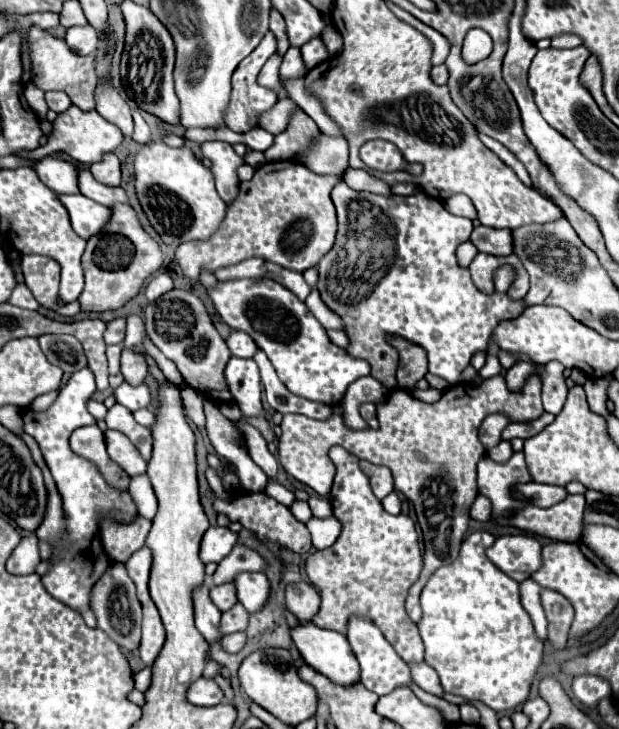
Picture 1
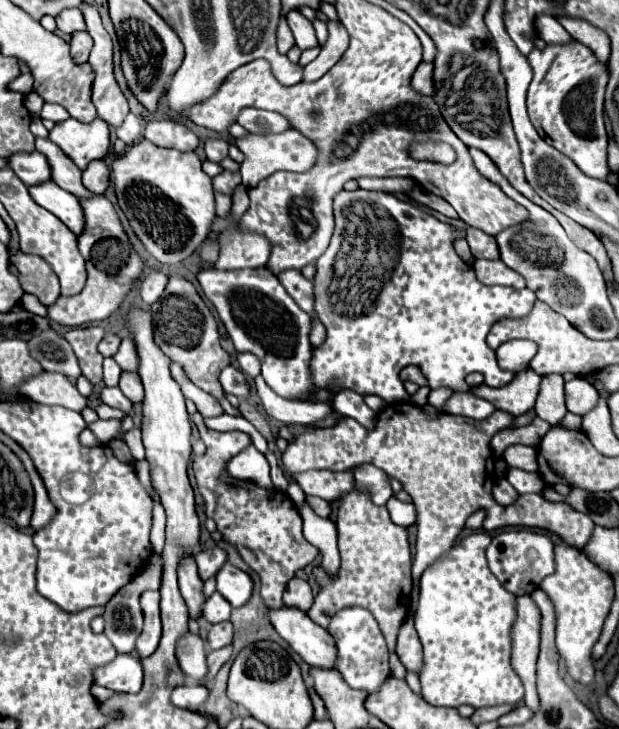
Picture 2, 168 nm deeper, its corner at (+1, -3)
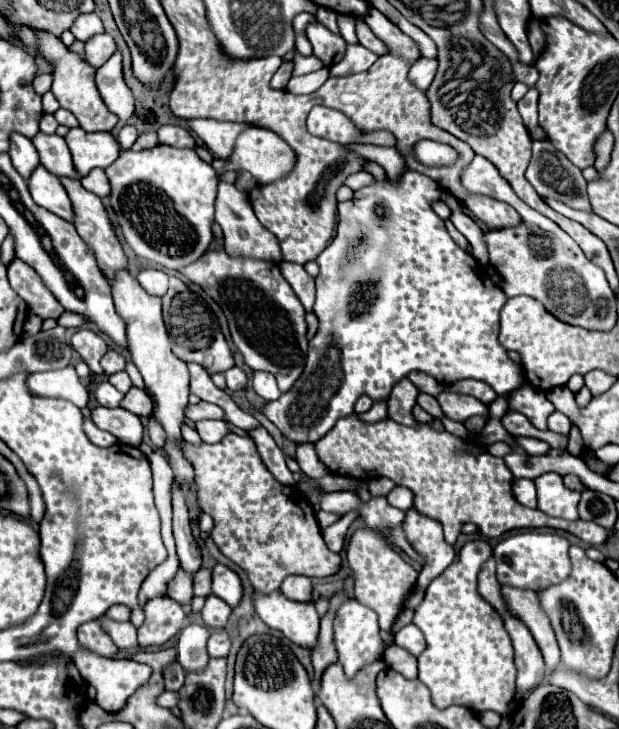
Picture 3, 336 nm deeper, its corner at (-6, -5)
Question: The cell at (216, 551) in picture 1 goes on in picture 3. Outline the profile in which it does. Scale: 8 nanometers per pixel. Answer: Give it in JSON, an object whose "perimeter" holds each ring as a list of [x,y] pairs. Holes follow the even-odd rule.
{"perimeter":[[[201,568],[193,576],[193,592],[195,592],[195,596],[209,596],[211,594],[211,570],[209,568]]]}

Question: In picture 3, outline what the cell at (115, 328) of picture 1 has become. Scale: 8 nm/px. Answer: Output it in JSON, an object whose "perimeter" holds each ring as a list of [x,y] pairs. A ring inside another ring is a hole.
{"perimeter":[[[107,350],[107,354],[101,358],[101,366],[107,374],[115,374],[125,368],[125,358],[123,358],[123,354],[119,354],[115,350]]]}

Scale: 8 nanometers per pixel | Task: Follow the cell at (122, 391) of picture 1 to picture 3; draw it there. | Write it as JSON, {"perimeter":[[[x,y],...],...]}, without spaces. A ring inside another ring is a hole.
{"perimeter":[[[101,382],[93,388],[93,396],[97,398],[97,402],[105,408],[119,408],[123,394],[119,390],[115,390],[109,382]]]}

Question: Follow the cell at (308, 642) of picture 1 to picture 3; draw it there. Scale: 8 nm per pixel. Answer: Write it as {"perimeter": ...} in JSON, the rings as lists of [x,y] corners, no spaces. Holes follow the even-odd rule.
{"perimeter":[[[255,592],[255,610],[269,628],[283,632],[297,646],[307,650],[317,646],[319,614],[313,602],[291,602],[281,592],[267,596]]]}

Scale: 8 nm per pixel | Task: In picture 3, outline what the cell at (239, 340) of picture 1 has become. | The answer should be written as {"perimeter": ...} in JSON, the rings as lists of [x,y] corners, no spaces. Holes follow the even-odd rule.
{"perimeter":[[[261,370],[253,372],[253,390],[265,400],[275,400],[281,396],[275,376],[271,376],[271,372],[261,372]]]}

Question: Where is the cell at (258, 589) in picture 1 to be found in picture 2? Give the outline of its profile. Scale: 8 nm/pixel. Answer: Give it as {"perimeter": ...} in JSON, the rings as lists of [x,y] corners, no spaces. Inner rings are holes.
{"perimeter":[[[224,564],[216,574],[216,590],[234,606],[240,608],[252,596],[252,580],[246,572],[232,564]]]}

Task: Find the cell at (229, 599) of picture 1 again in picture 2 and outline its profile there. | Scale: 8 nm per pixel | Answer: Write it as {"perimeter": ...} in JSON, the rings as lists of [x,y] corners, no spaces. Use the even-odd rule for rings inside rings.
{"perimeter":[[[214,592],[210,598],[206,598],[206,602],[202,606],[202,618],[210,624],[228,620],[230,612],[232,612],[232,606],[228,606],[228,602],[218,592]]]}

